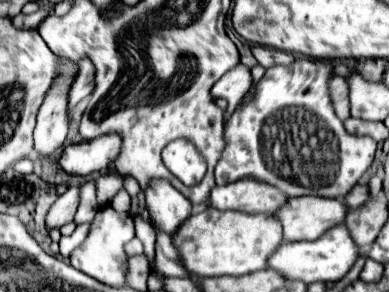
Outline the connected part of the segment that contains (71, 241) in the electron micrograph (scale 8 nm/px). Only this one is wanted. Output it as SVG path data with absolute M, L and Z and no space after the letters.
M80 224L80 226L76 226L76 230L70 236L62 236L60 238L60 256L68 258L74 248L78 248L84 242L84 236L88 234L88 228L90 228L90 224Z

